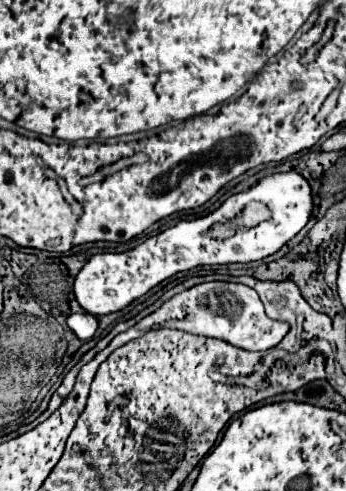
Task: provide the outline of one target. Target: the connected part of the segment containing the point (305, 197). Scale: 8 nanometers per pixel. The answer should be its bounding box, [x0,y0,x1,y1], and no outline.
[67,172,313,340]

